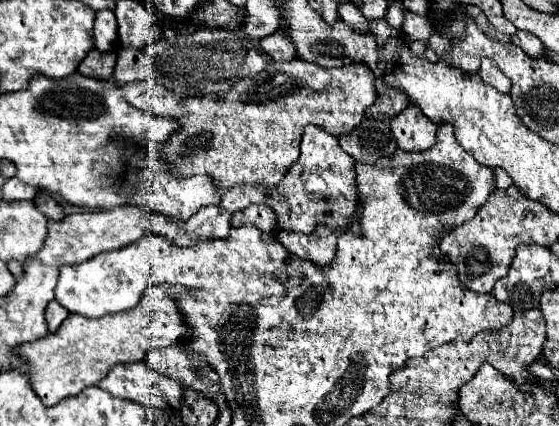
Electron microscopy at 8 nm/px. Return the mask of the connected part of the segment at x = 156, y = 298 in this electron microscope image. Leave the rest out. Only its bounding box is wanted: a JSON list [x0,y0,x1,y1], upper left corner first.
[19,285,187,405]

